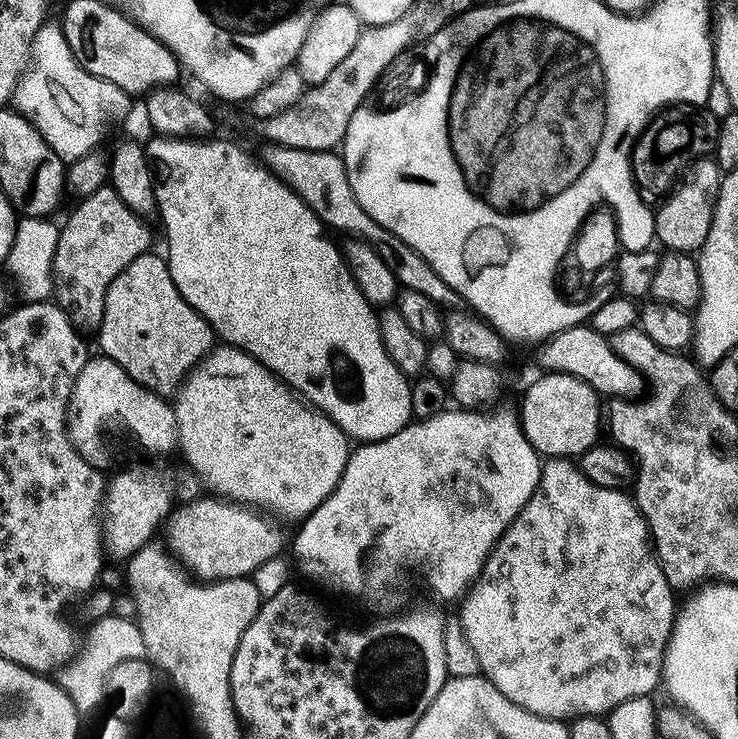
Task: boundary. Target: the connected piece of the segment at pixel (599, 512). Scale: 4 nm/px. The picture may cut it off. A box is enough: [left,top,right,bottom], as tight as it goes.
[458,458,678,722]

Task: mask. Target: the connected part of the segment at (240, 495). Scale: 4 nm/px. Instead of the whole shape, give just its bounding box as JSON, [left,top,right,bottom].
[174,346,350,521]

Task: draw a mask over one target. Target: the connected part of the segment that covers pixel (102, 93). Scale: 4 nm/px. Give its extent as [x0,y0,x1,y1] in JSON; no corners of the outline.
[14,22,130,162]

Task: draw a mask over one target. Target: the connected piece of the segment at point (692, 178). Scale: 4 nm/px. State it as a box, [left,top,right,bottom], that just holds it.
[655,159,722,253]

